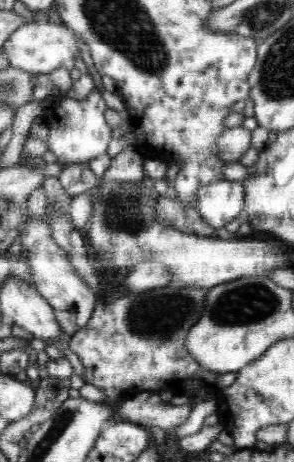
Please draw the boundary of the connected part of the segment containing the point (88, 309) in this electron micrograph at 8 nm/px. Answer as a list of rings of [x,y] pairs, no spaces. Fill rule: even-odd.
[[[47,216],[42,218],[27,217],[26,225],[22,228],[22,255],[25,256],[29,270],[31,270],[32,284],[38,292],[51,304],[56,312],[55,317],[65,335],[71,337],[83,329],[93,315],[98,301],[97,295],[76,272],[66,251],[53,241],[53,233],[49,228]]]

